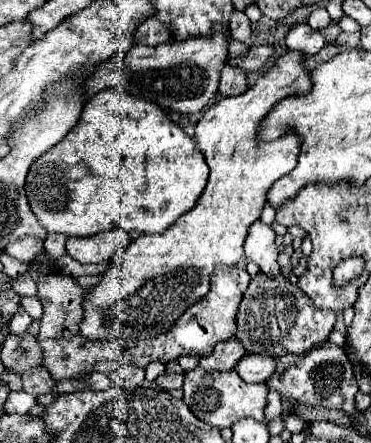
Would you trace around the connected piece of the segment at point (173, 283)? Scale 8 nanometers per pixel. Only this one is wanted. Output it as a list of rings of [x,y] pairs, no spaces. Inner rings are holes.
[[[287,52],[277,60],[277,66],[263,74],[245,94],[223,98],[205,110],[203,118],[195,126],[197,146],[201,148],[211,170],[203,194],[199,196],[193,210],[189,210],[173,226],[169,226],[167,234],[143,234],[139,238],[133,238],[127,248],[111,258],[111,266],[99,276],[97,284],[87,288],[87,294],[83,296],[83,320],[79,324],[79,332],[85,340],[147,340],[165,334],[189,306],[209,294],[209,278],[215,266],[235,266],[243,258],[243,240],[249,232],[249,226],[261,216],[267,190],[297,164],[301,146],[301,138],[297,138],[297,134],[287,132],[279,140],[261,142],[257,138],[257,130],[261,118],[273,108],[273,104],[287,96],[309,90],[309,72],[301,66],[301,62],[301,54]]]

